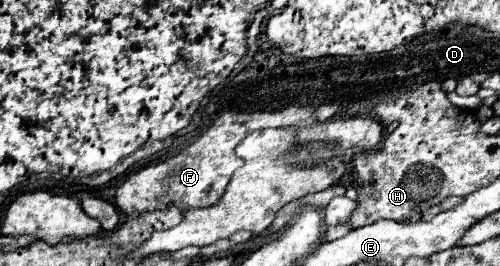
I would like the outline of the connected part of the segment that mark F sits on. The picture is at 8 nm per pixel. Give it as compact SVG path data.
M292 105L280 111L258 111L258 113L238 113L224 111L220 113L212 125L200 133L200 137L184 147L178 155L142 167L140 171L126 177L126 181L116 189L116 207L128 215L136 217L142 211L164 209L168 203L174 203L182 211L188 207L210 207L214 205L232 173L240 167L240 159L234 155L234 147L252 131L266 127L308 127L316 123L316 107L314 105Z

